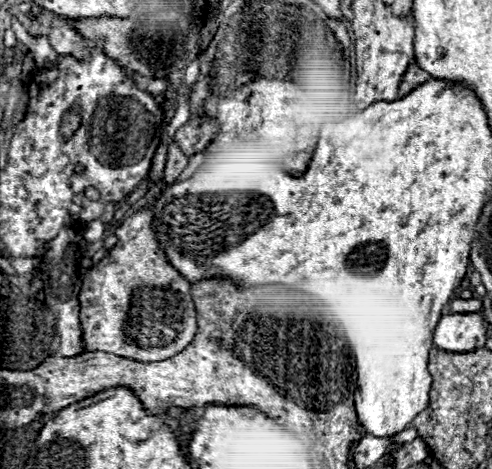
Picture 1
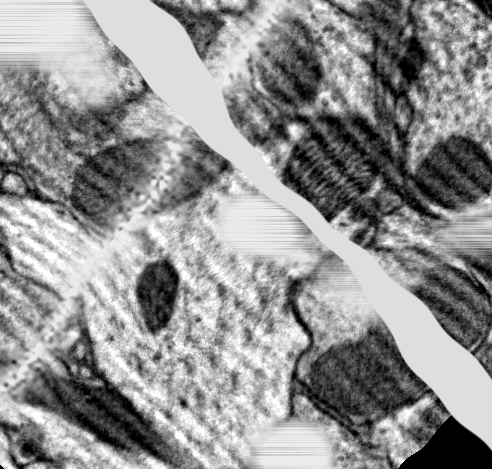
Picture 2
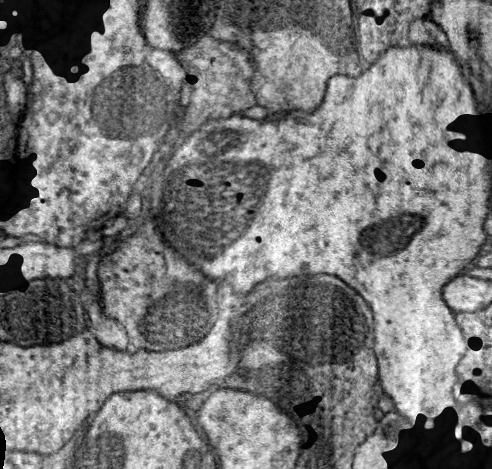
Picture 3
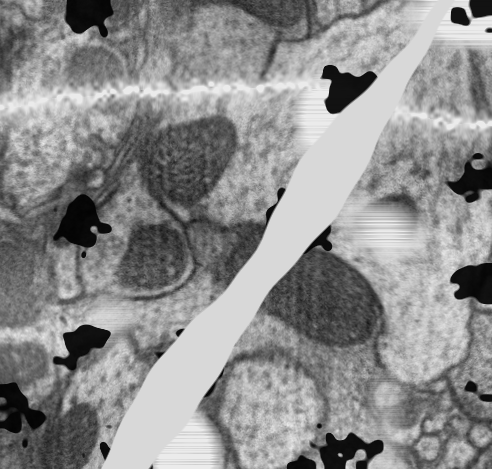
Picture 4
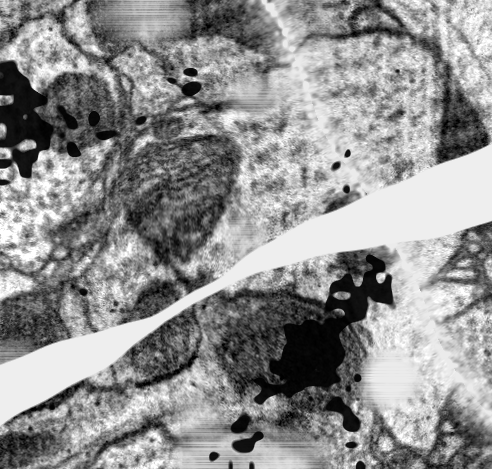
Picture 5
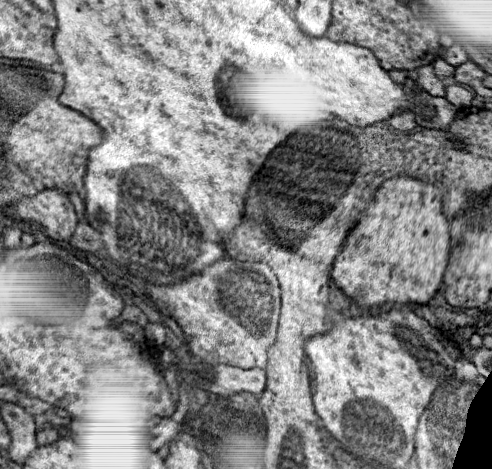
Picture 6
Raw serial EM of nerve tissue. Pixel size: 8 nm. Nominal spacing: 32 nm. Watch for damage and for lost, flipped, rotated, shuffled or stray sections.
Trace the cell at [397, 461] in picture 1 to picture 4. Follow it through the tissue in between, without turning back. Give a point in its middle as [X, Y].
[402, 426]

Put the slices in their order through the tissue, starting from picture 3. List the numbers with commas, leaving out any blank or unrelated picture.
3, 5, 2, 6, 4, 1

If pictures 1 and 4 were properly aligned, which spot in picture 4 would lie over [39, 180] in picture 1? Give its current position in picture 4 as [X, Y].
[48, 135]

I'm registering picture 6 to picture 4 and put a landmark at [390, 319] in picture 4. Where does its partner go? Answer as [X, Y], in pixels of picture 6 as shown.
[332, 112]

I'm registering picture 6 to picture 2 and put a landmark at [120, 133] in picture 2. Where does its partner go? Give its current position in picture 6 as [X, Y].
[343, 213]

